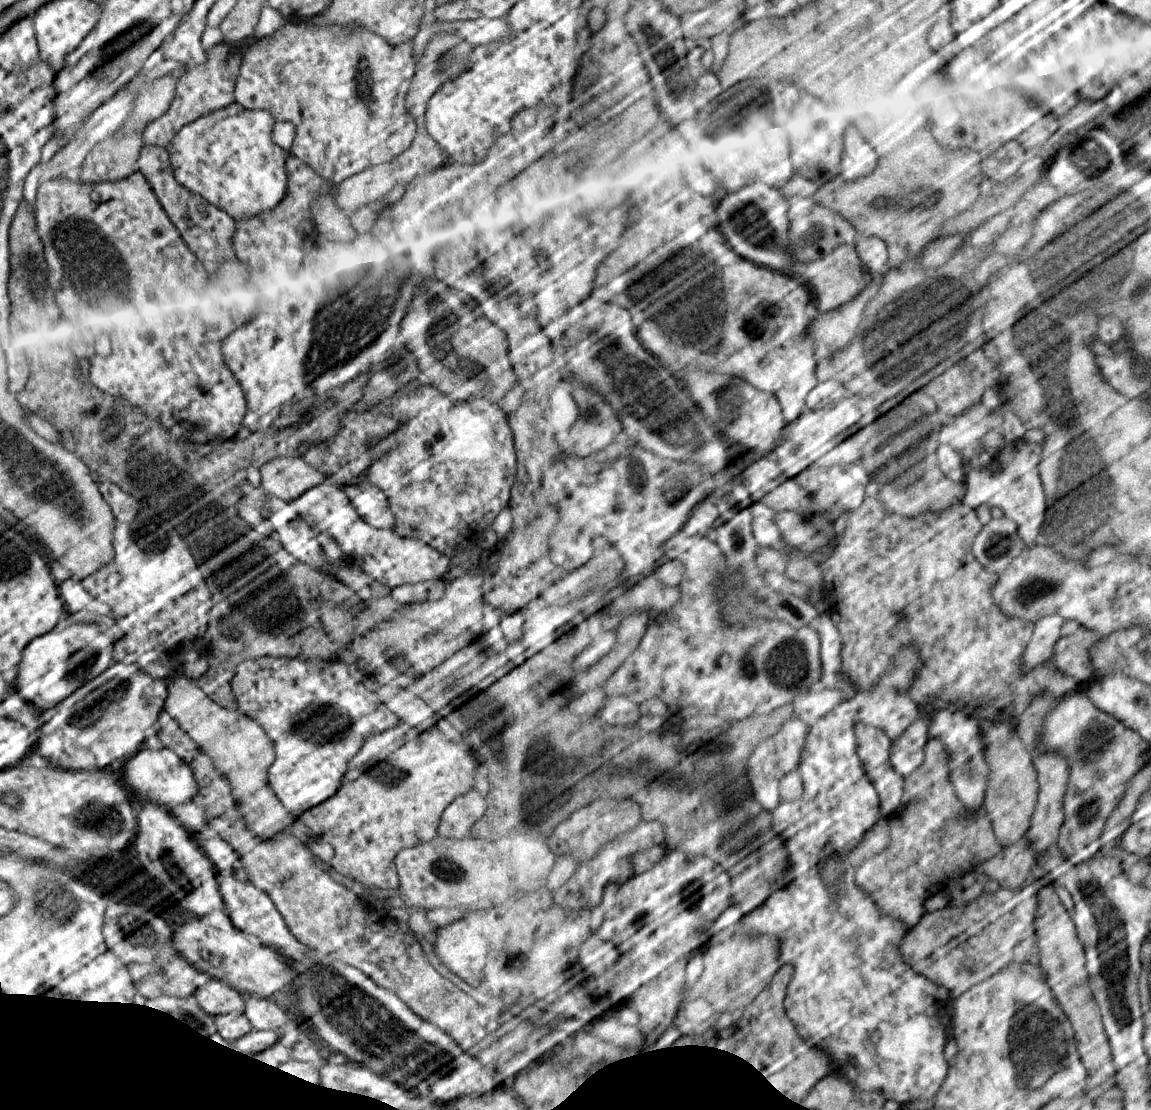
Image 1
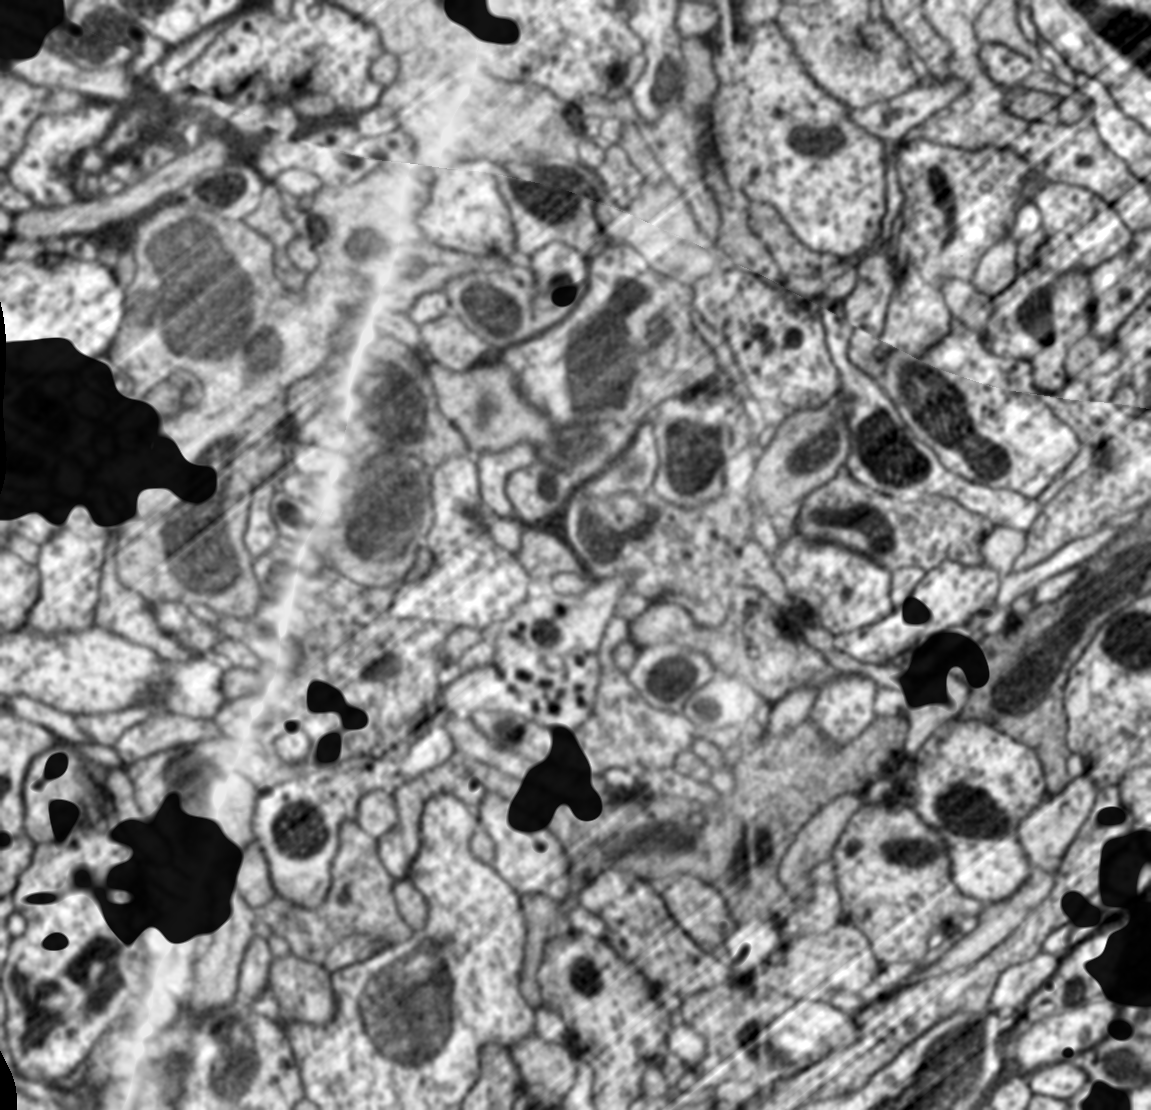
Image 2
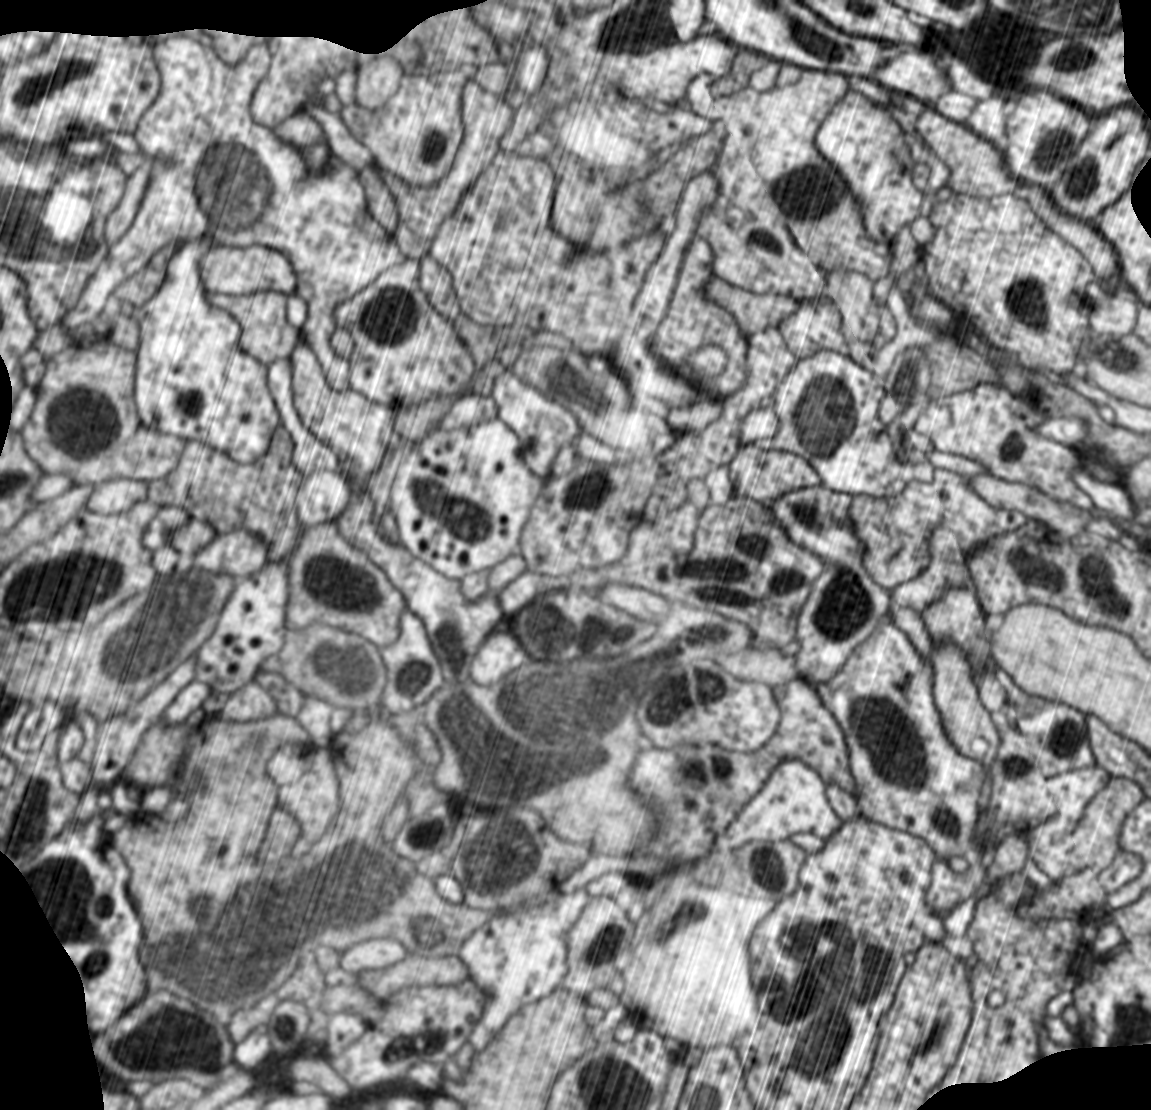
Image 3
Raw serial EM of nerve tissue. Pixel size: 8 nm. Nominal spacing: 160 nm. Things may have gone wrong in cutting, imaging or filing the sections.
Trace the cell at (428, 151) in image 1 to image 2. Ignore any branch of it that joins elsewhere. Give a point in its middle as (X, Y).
(965, 302)

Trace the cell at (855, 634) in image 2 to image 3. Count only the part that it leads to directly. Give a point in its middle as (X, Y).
(828, 406)

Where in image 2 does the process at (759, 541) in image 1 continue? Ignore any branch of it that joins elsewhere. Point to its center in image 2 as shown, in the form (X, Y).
(471, 583)

